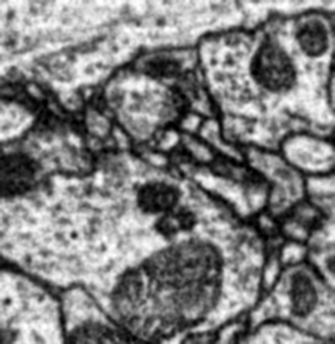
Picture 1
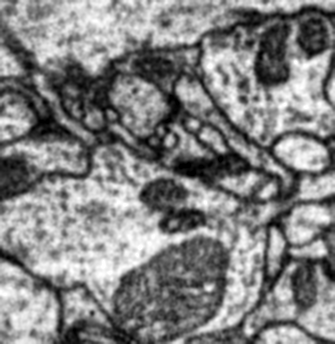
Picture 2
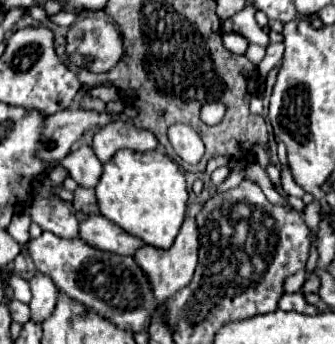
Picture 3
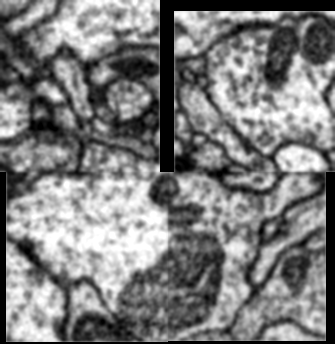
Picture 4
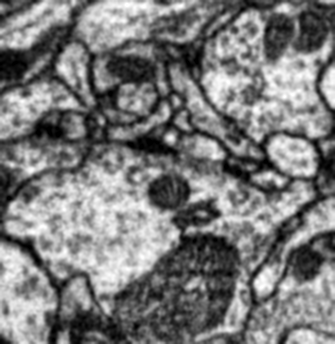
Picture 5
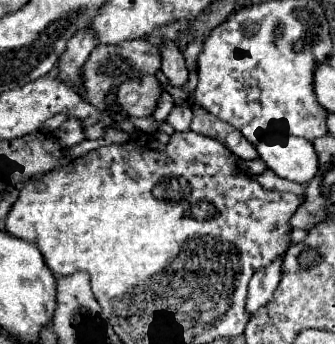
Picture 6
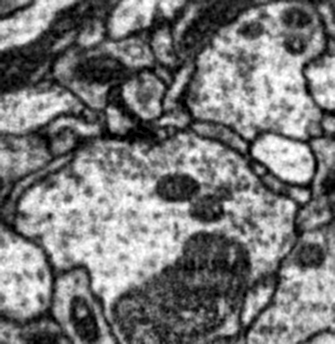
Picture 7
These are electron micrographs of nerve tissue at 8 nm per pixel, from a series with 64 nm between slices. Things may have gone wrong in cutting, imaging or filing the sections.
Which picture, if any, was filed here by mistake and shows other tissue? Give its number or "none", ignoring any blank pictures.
3

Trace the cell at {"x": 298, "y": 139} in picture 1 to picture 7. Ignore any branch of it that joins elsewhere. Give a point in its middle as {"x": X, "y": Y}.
{"x": 293, "y": 161}

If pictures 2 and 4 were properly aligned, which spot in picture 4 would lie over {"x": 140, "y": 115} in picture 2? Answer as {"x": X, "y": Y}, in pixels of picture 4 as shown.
{"x": 132, "y": 115}

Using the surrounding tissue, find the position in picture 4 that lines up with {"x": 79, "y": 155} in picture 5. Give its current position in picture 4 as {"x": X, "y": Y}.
{"x": 71, "y": 155}

